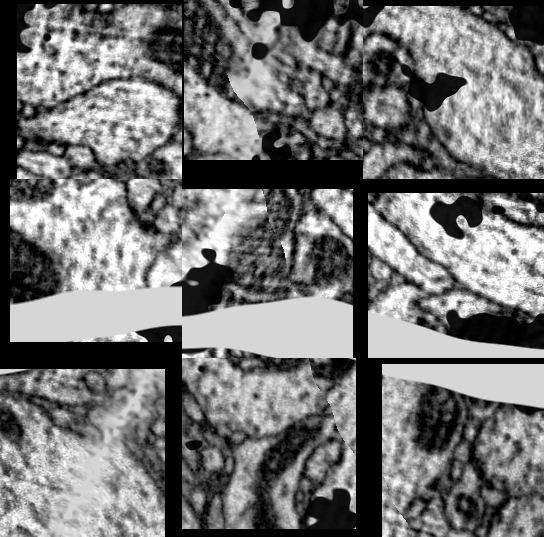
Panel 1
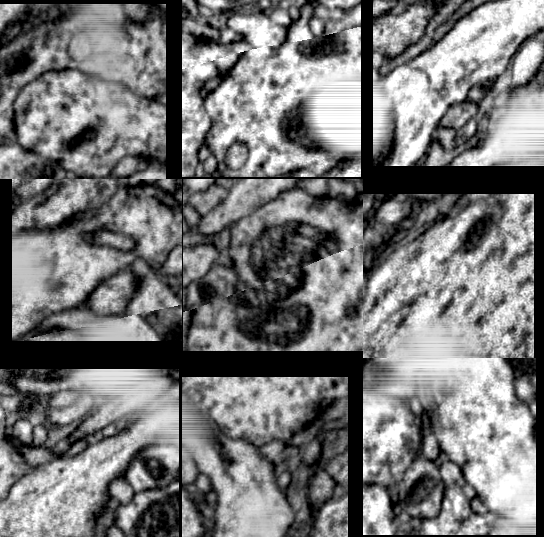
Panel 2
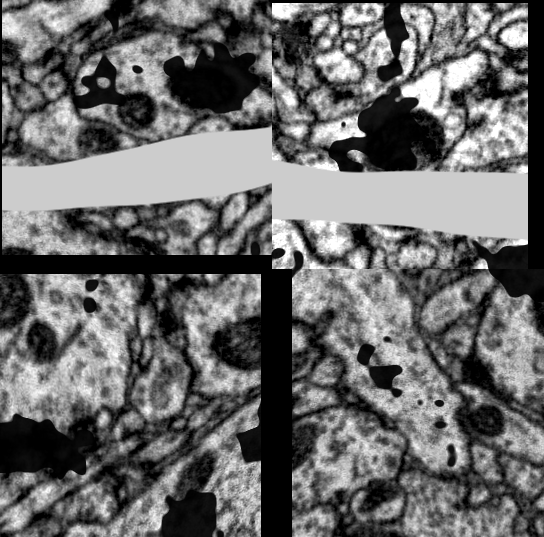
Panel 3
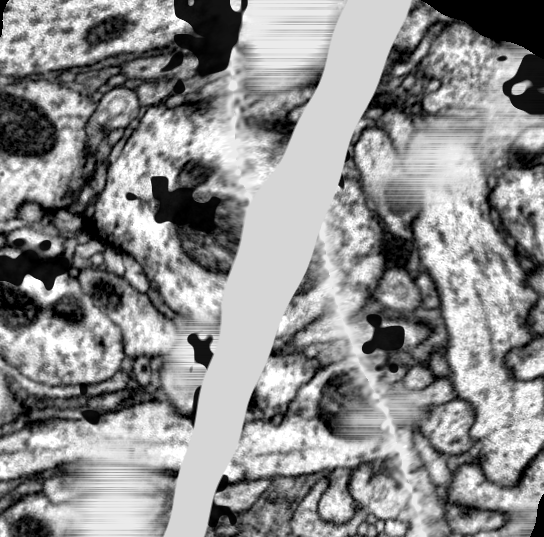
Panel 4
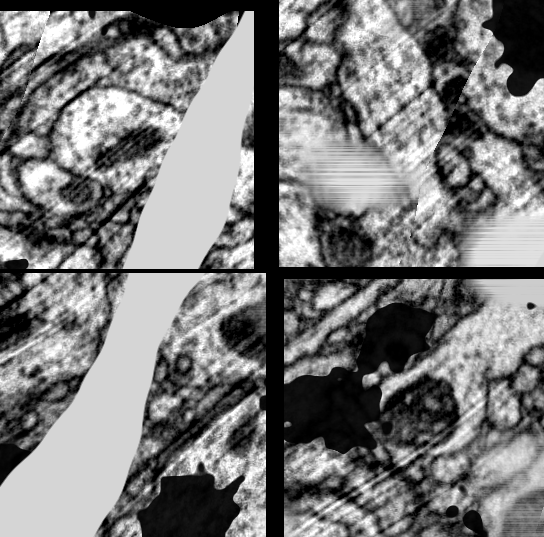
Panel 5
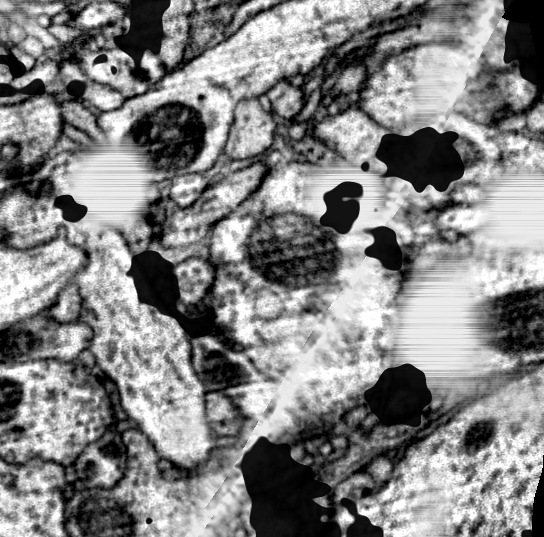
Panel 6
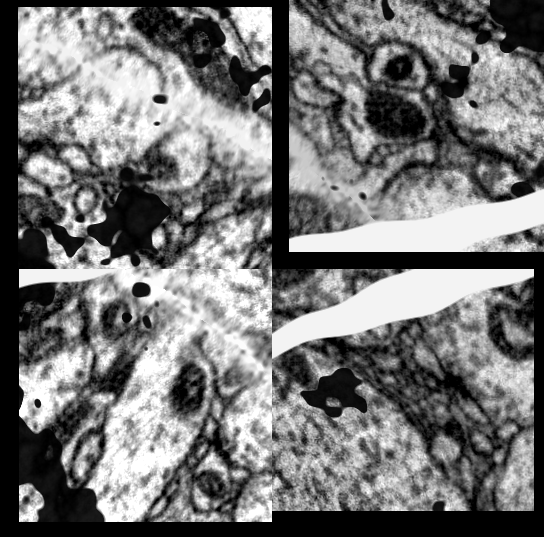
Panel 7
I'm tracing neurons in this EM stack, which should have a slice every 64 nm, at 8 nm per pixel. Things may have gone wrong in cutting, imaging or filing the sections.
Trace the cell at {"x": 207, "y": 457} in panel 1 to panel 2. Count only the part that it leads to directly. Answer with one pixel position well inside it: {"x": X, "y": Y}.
{"x": 311, "y": 453}

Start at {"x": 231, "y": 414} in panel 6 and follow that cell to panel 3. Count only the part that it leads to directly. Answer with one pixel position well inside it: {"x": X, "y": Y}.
{"x": 485, "y": 458}

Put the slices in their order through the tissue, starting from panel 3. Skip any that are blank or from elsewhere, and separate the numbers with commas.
3, 4, 6, 5, 2, 7, 1

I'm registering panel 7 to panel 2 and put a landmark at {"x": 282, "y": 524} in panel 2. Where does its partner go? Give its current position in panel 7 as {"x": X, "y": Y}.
{"x": 504, "y": 506}

